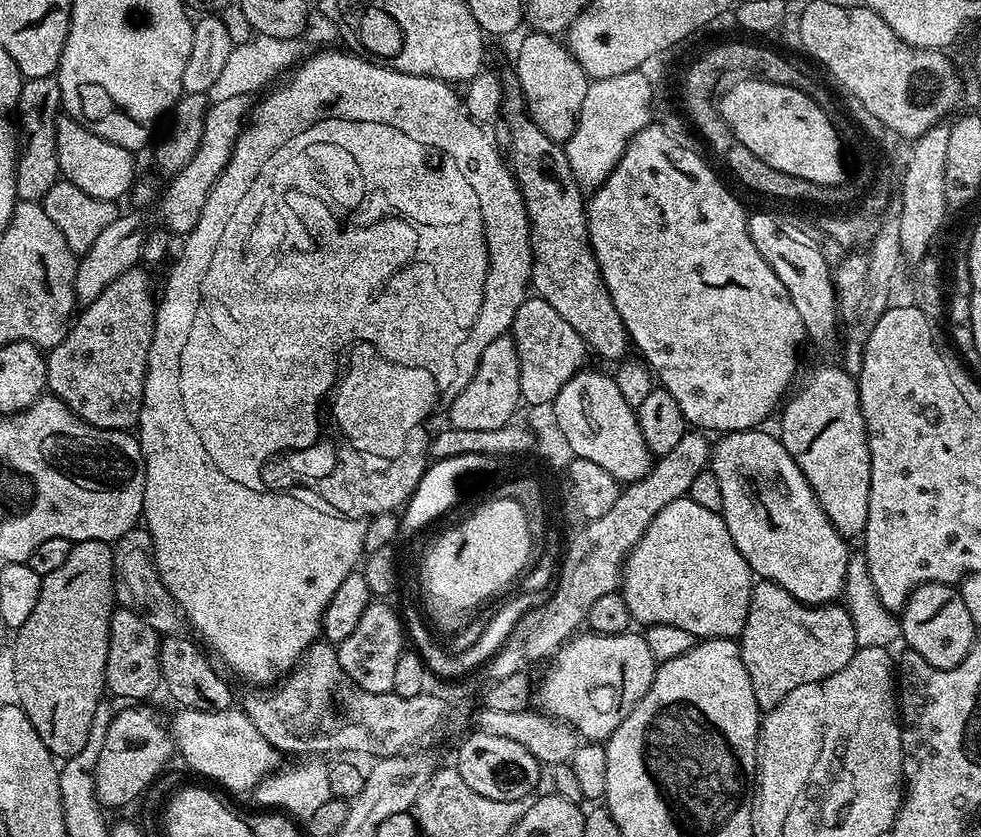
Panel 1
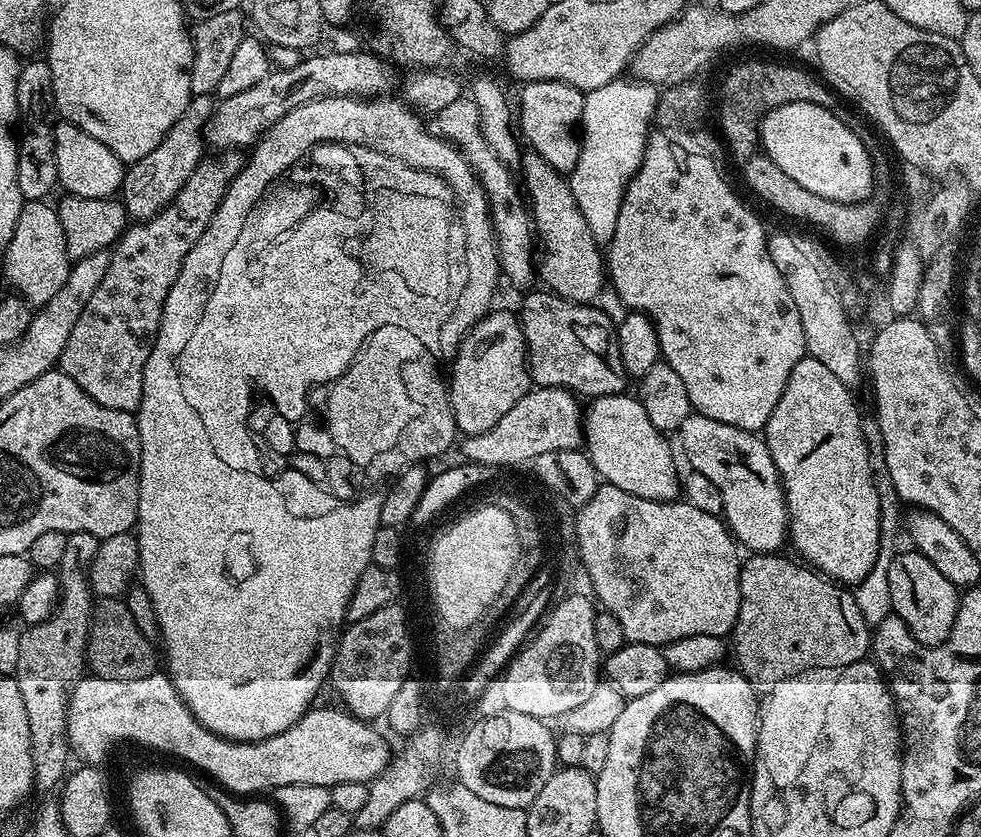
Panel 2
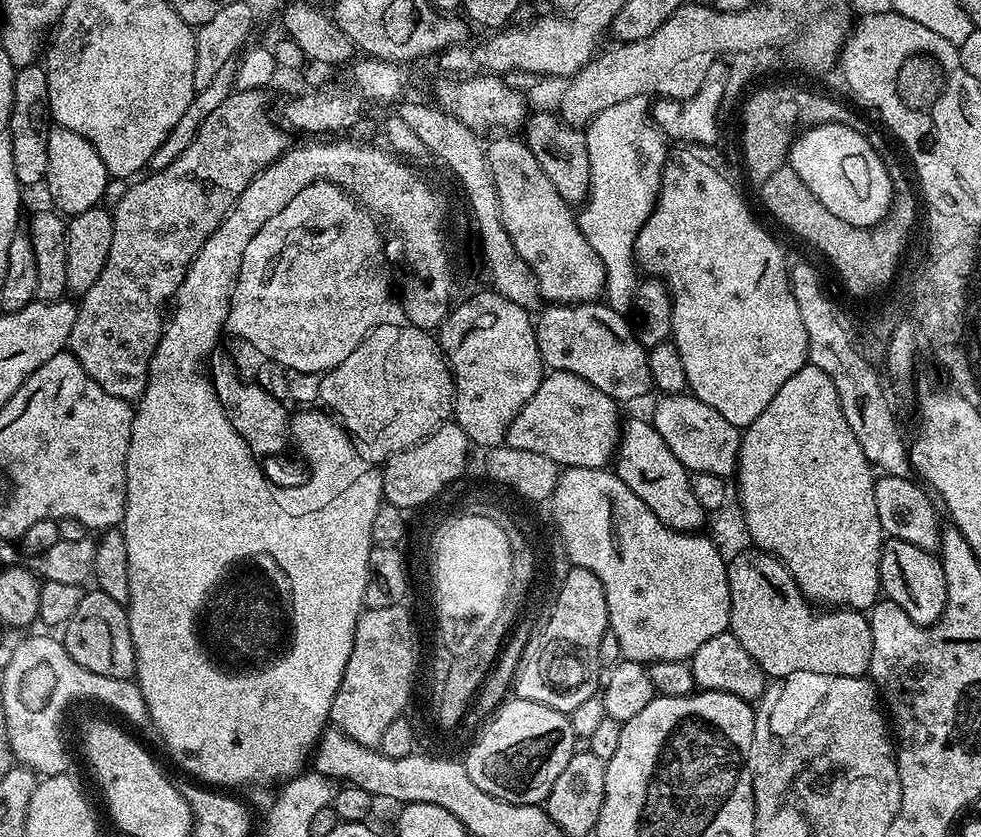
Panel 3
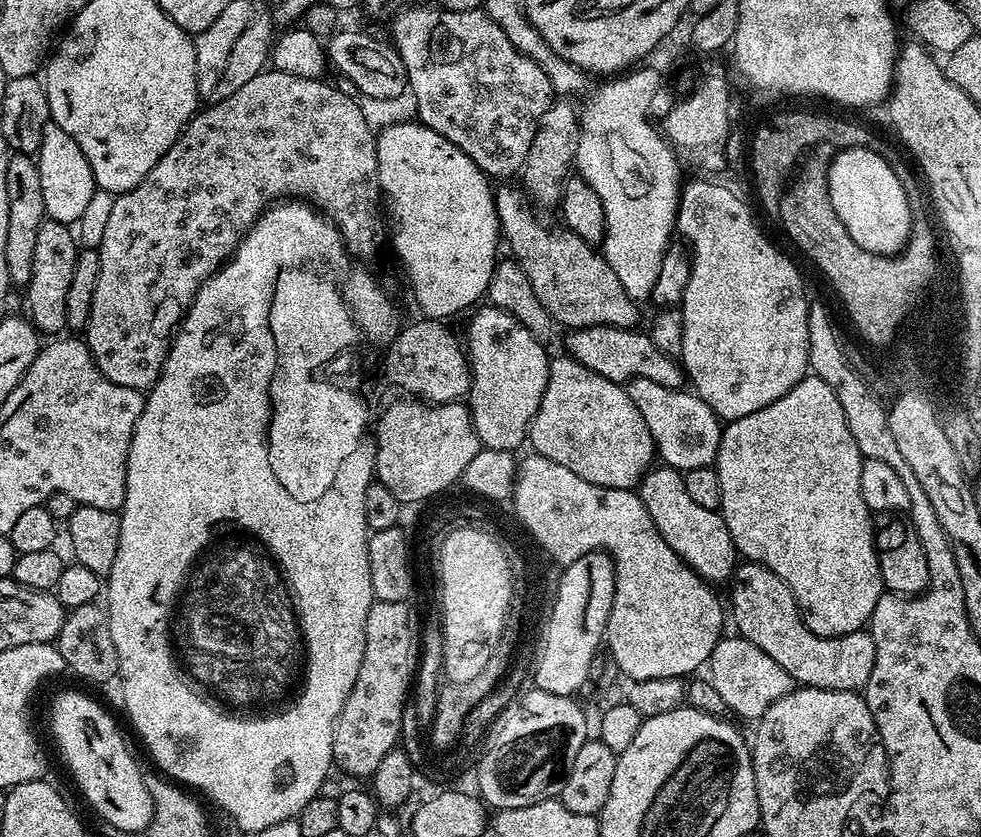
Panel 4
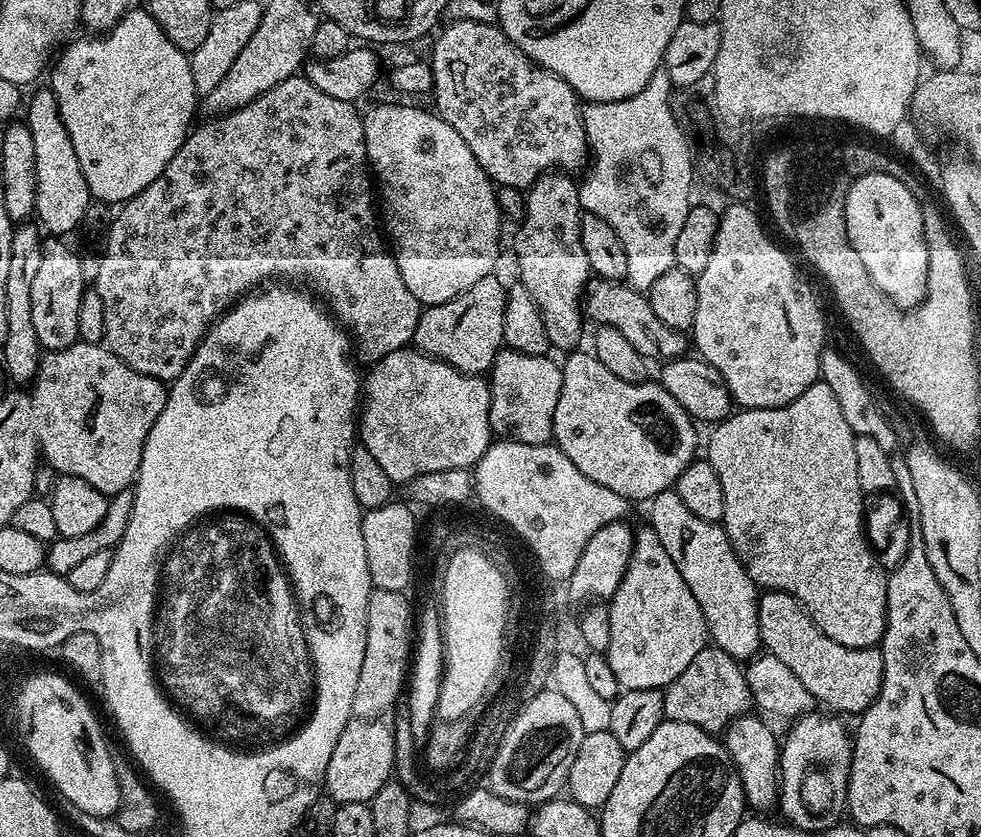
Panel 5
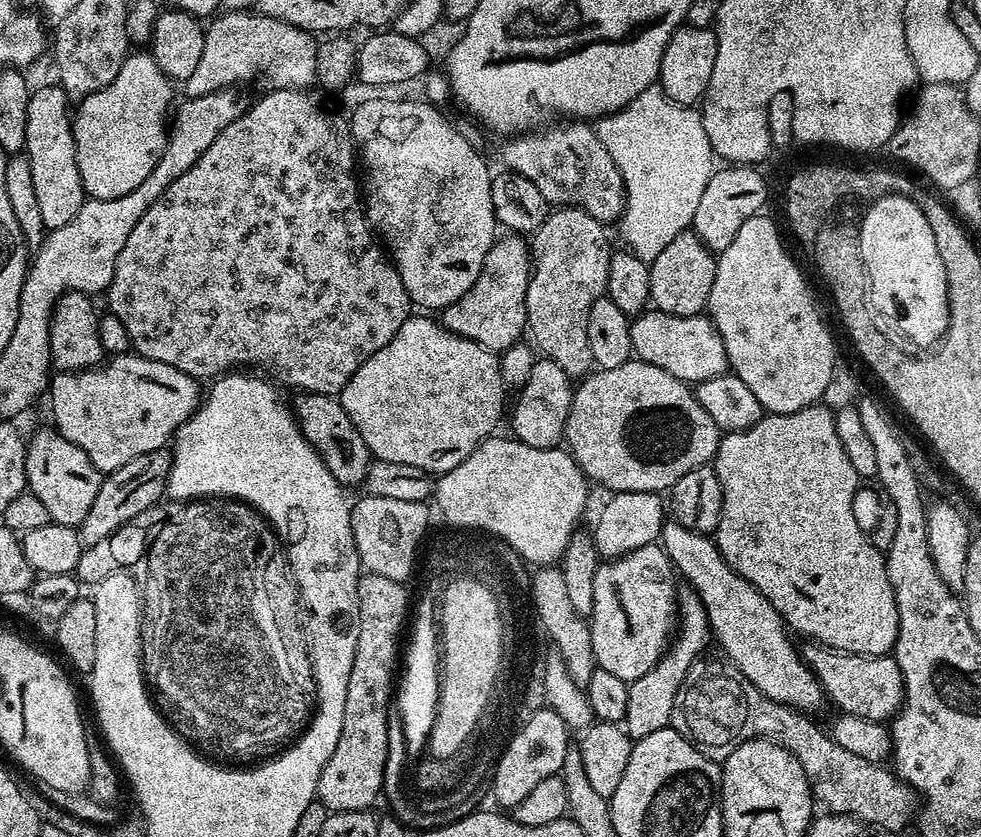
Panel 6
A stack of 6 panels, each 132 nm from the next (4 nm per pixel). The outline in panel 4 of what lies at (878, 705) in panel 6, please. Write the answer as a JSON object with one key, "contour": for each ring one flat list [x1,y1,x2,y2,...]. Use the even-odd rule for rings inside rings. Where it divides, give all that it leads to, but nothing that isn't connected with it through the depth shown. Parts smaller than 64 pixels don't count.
{"contour":[[744,562,732,573,732,608,730,604,730,620,736,623,735,631,745,640,754,642,758,650,770,654,786,674,797,685,806,688,821,688,822,690,846,690,860,692,868,684,870,670,874,670,874,638,871,631,861,630,845,636,819,636,804,625,804,617,800,615,800,607,792,592,778,574,774,574,764,564]]}

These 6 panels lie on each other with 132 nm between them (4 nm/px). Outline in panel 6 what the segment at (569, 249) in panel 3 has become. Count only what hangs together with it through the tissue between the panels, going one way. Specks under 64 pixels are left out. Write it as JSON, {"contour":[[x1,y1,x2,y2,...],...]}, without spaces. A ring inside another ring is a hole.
{"contour":[[645,310,631,321,630,342,633,353,658,370,674,374,674,378,695,386,703,380,721,376,729,371,726,346,714,326,712,317,707,314,698,316,675,316,655,310]]}

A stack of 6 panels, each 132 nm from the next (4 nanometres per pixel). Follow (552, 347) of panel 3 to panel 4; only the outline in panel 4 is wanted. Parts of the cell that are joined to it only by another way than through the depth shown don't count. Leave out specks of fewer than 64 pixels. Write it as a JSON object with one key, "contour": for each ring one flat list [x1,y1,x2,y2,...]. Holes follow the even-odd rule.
{"contour":[[595,324,569,331,567,335,567,355,582,366,594,370,594,374,602,374,602,378,613,380,615,384,627,385,634,378,650,378,650,382,658,382,658,386,667,388,680,388,685,383,683,367,669,353,658,350,647,331]]}

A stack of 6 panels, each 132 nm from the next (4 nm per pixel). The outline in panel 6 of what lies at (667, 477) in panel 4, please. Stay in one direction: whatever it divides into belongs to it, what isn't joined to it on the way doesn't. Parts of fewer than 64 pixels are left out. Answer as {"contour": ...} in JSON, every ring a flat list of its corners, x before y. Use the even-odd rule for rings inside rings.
{"contour":[[668,522,665,523,662,533,662,547,668,559,671,560,673,569,677,573,682,572,690,580,688,581,689,587,699,593,700,600,706,606,711,635,714,637,715,643,716,640,720,643,721,650,719,649,719,651,726,659,745,678,754,682,754,686,758,686,758,690,762,694,766,694,766,698,784,704,787,708,795,708,805,714,815,713,815,708,820,703,825,703,826,700,818,678,808,669,808,664,804,661,798,648,792,645,791,638,793,639,793,637,784,621,781,620,778,610,774,610,772,603,754,585,746,582,746,578,742,578,742,574,735,572,725,562,715,539,711,535,684,528,678,523]]}

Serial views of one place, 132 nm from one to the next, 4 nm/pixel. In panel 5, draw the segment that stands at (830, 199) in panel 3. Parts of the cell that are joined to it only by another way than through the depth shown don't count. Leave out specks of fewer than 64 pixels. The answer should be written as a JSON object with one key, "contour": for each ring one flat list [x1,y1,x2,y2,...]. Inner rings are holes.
{"contour":[[874,172,865,176,855,177,849,186,848,197,845,200,846,234,854,250,862,258,869,278,878,290,886,295,903,310,915,308,924,300,927,292,928,255,924,241,924,223,922,210,914,195,898,178,890,174]]}

